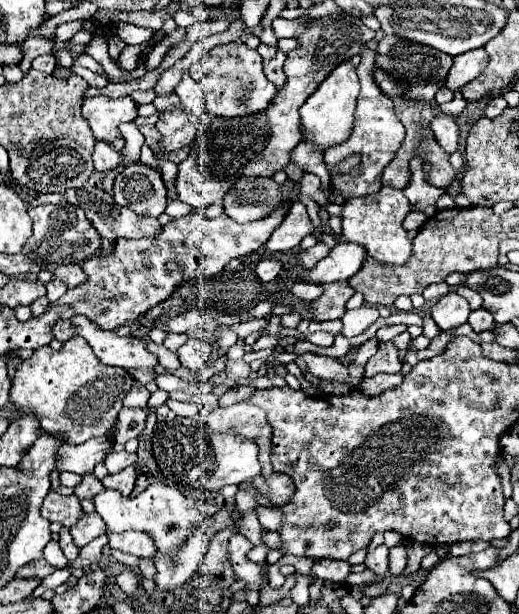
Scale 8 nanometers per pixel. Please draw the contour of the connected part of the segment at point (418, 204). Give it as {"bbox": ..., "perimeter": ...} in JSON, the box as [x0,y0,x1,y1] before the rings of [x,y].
{"bbox":[404,160,446,212],"perimeter":[[[412,160],[412,162],[410,162],[412,180],[410,180],[410,186],[404,190],[404,196],[410,200],[414,212],[416,212],[416,210],[422,212],[422,210],[426,210],[428,206],[436,206],[438,198],[446,192],[446,188],[436,188],[436,186],[430,186],[428,182],[424,182],[422,168],[420,168],[418,164],[420,164],[418,160]]]}

